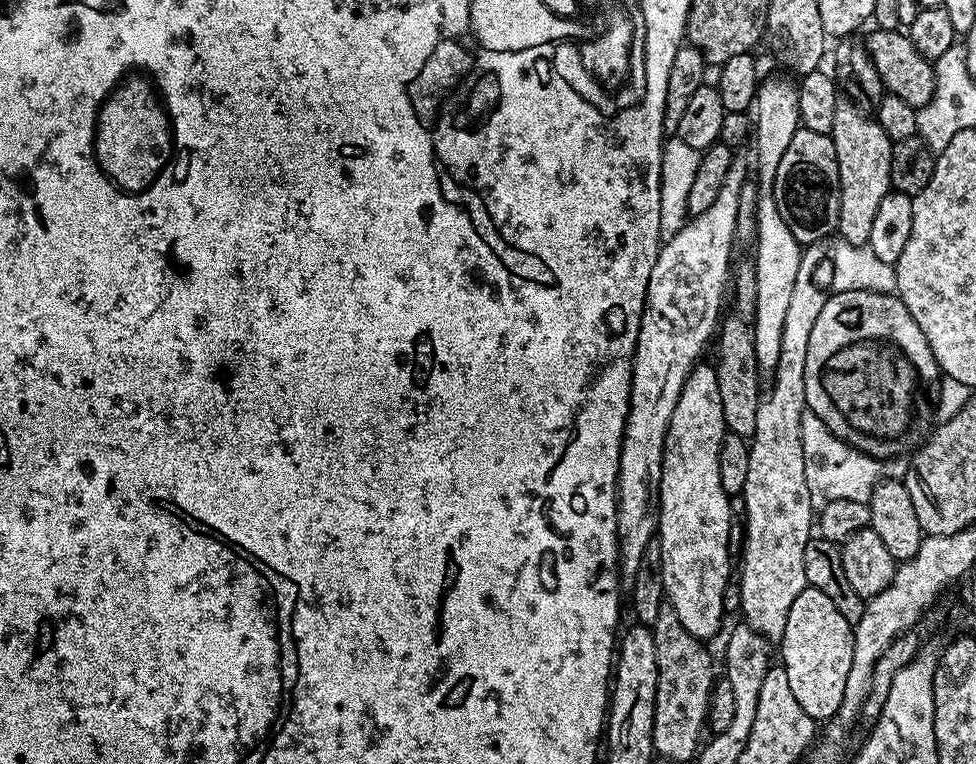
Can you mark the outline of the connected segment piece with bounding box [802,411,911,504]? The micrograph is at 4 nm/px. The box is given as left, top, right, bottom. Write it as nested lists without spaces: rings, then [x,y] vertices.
[[[805,411],[802,418],[802,454],[806,462],[806,486],[813,501],[849,500],[868,503],[872,488],[883,479],[905,479],[911,472],[911,455],[904,453],[889,461],[879,461],[853,448],[844,440],[839,440],[813,412]]]

